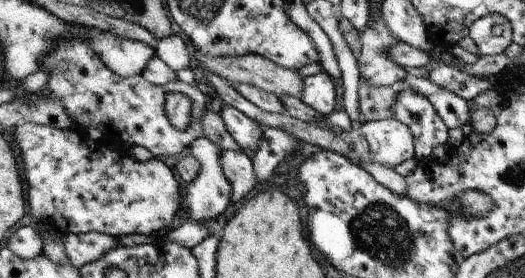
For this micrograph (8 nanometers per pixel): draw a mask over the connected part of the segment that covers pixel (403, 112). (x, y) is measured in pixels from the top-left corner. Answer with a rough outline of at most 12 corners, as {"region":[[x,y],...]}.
{"region":[[399,89],[391,109],[416,138],[415,157],[433,158],[447,124],[427,97]]}

